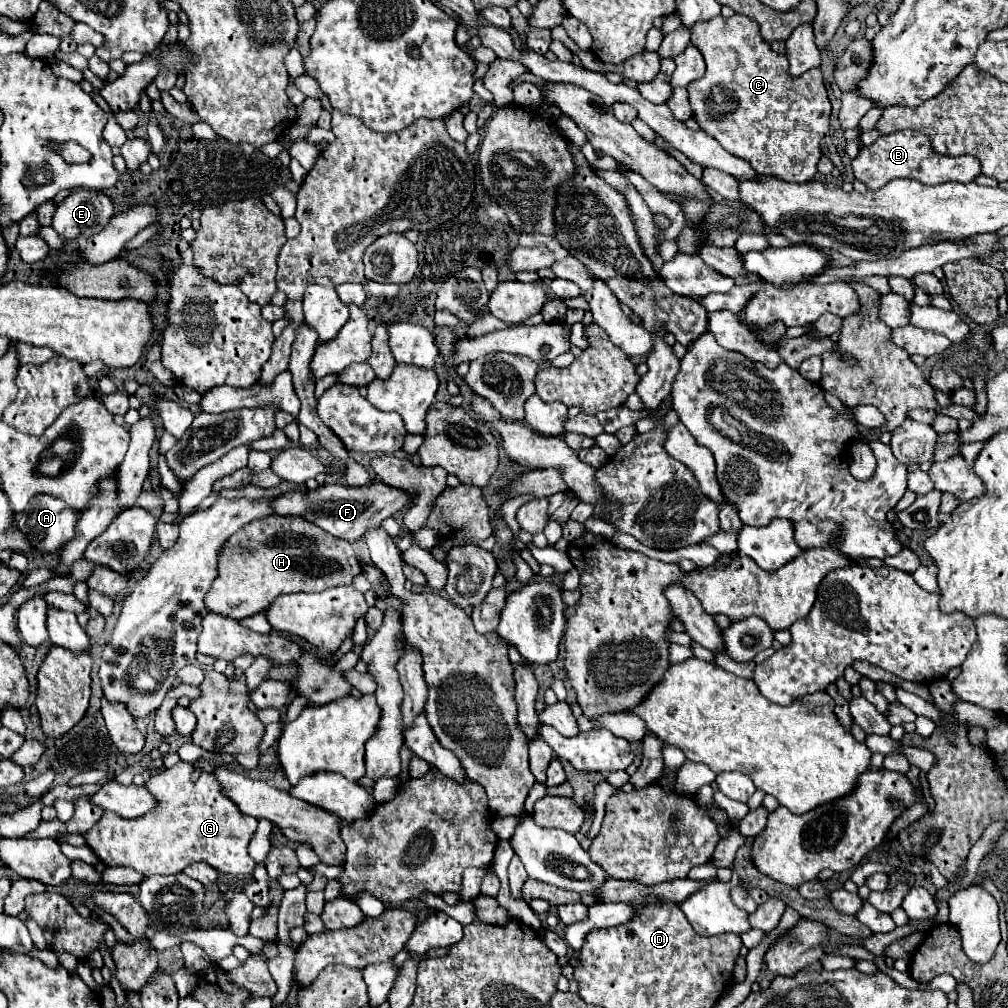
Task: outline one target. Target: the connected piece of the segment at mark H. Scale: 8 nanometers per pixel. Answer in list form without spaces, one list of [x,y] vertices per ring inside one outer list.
[[[268,516],[250,522],[232,534],[218,554],[218,576],[204,596],[208,612],[242,620],[264,612],[280,594],[324,592],[332,586],[348,586],[360,574],[352,546],[306,518]]]

